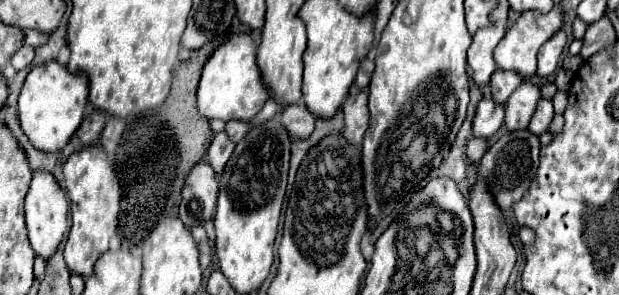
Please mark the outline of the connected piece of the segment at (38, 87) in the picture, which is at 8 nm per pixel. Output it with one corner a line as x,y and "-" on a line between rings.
58,61
36,65
20,91
18,117
24,135
42,153
58,153
76,133
88,103
88,79
82,73
68,73

